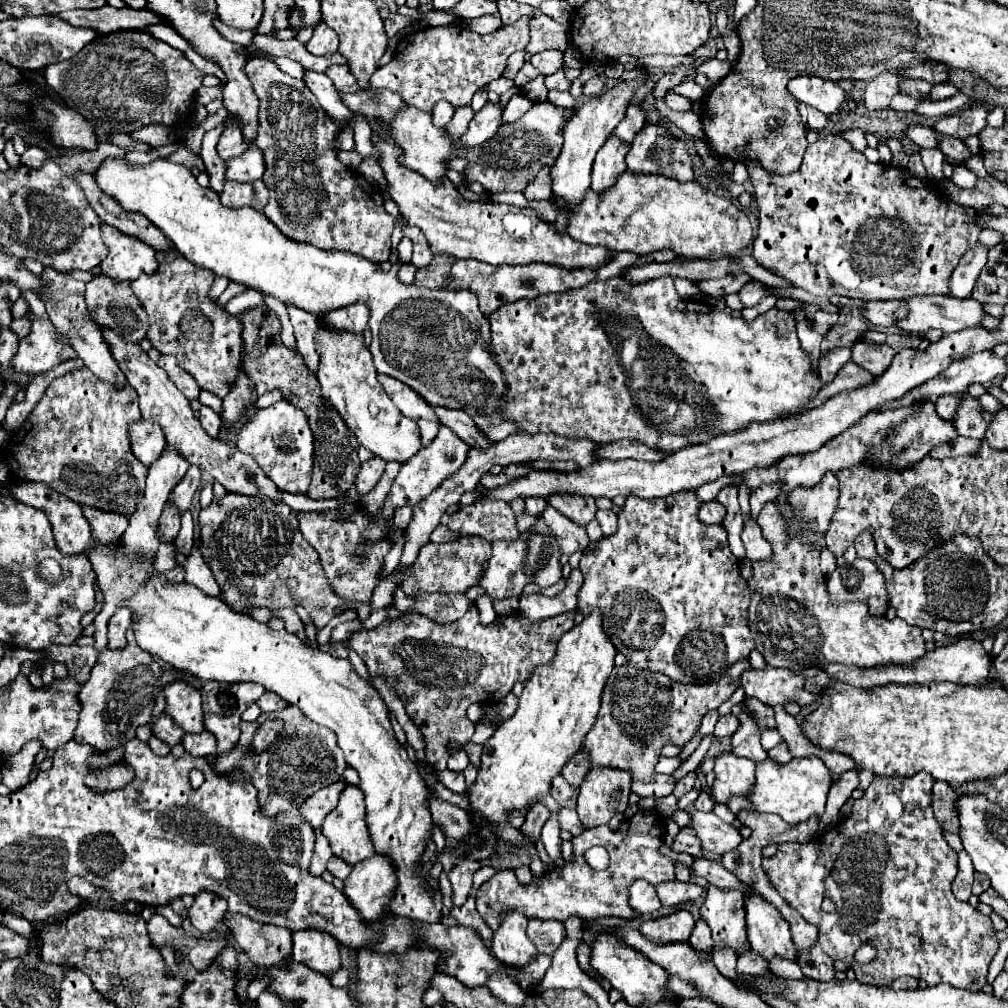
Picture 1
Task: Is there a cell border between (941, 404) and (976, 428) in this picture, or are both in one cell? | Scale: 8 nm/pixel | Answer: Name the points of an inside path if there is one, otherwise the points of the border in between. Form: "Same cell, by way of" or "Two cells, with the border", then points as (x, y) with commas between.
Two cells, with the border (952, 420), (954, 418), (954, 415), (956, 415), (958, 409), (960, 408), (961, 398), (965, 398), (966, 394)

